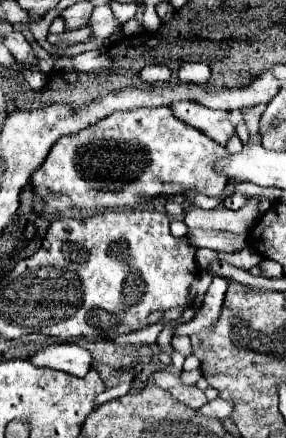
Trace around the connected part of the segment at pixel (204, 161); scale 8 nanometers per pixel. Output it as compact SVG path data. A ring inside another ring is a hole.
M168 106L158 108L134 108L126 112L114 112L102 122L88 126L76 134L64 136L54 142L40 170L32 172L30 184L34 188L48 188L56 198L40 198L44 212L52 216L64 216L72 210L98 210L98 208L134 208L148 204L160 196L180 194L182 190L194 188L204 196L220 196L228 178L216 168L220 158L226 158L226 148L216 144L212 138L196 130L194 126L178 120Z

